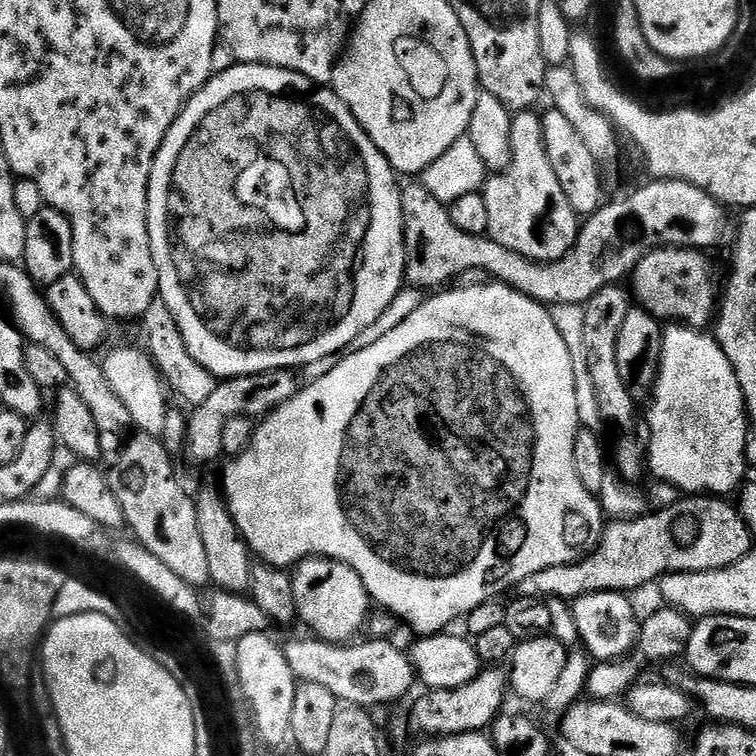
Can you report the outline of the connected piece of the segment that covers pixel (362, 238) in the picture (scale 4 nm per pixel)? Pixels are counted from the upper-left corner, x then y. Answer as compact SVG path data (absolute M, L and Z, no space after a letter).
M239 62L233 63L233 65L233 68L228 68L225 72L217 71L203 88L198 89L188 99L188 105L180 111L180 117L176 119L174 126L170 126L170 130L154 158L154 166L150 174L150 186L148 187L148 225L150 226L152 253L158 270L158 282L160 283L159 299L162 304L164 300L163 307L174 318L194 362L198 362L206 371L211 372L217 378L253 376L259 372L273 372L276 368L300 370L303 364L316 364L319 360L326 359L327 356L333 355L332 357L335 357L337 354L343 353L349 346L355 345L358 334L362 334L362 330L366 330L366 326L374 326L374 322L378 322L378 318L382 318L386 306L390 306L390 302L394 302L394 298L406 284L404 279L404 271L406 270L404 211L400 197L401 181L396 181L398 179L396 169L378 150L378 146L374 146L374 142L368 137L366 130L362 130L362 126L354 118L352 111L342 102L342 98L338 98L338 94L332 91L331 87L315 84L310 78L285 68L271 68L269 64L241 64Z

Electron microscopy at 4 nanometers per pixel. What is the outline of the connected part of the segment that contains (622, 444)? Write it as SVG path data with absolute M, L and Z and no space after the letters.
M611 284L588 303L583 305L586 314L586 366L590 366L590 378L594 378L594 390L598 390L598 402L609 425L616 427L616 464L619 472L629 482L640 482L646 476L648 467L648 429L642 419L642 412L636 409L636 400L632 397L632 388L622 382L622 374L618 370L618 334L626 323L626 314L634 306L633 297L627 287Z

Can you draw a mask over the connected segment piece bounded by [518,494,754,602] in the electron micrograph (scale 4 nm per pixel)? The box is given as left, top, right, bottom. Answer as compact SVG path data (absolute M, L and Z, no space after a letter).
M688 494L677 504L664 508L661 512L649 511L643 516L634 516L631 520L612 520L605 523L600 543L595 545L583 558L574 564L550 566L522 578L518 586L521 596L557 596L559 600L569 602L582 598L591 592L631 593L631 588L640 588L643 584L655 585L660 577L669 572L709 572L722 570L742 557L747 556L754 548L754 537L740 516L740 509L735 503L727 504L724 498L711 494Z

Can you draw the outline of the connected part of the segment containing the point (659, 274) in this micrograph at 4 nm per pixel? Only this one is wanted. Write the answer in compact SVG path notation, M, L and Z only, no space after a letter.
M661 246L651 249L638 261L630 277L630 292L635 303L661 322L679 322L690 328L707 329L718 311L716 272L708 256L707 251L698 248Z

